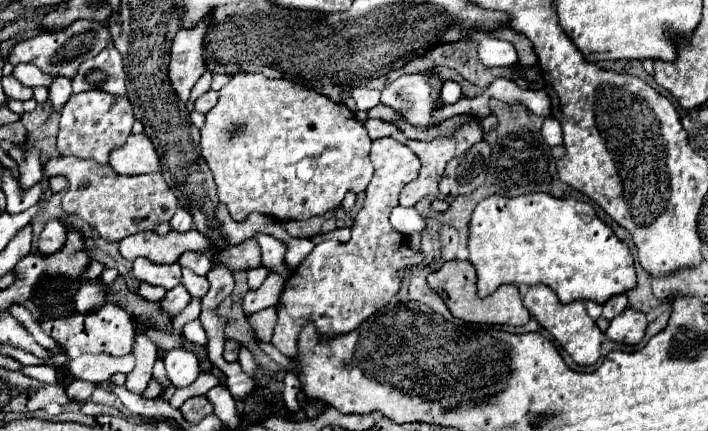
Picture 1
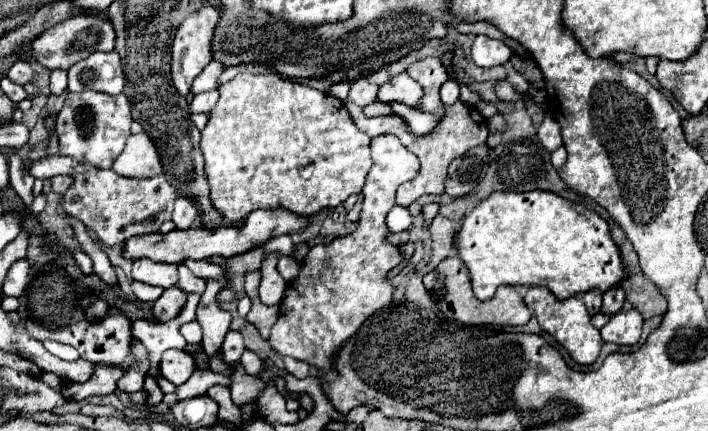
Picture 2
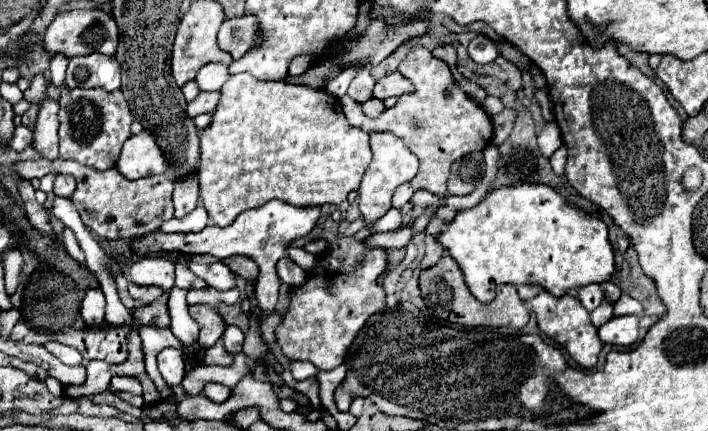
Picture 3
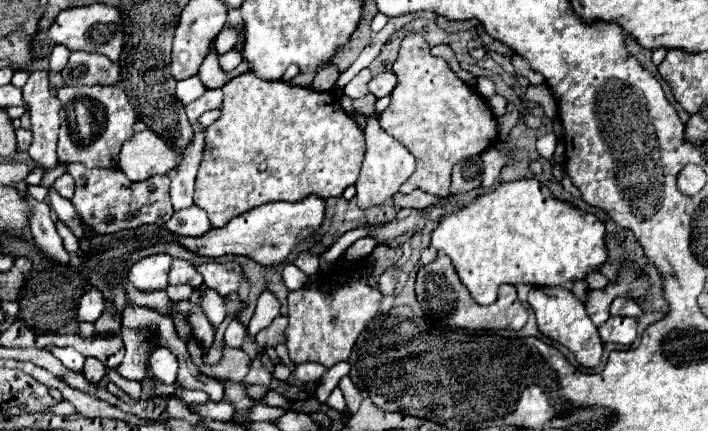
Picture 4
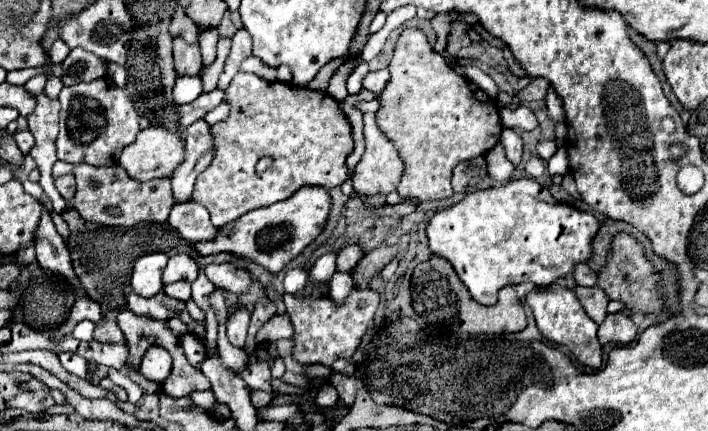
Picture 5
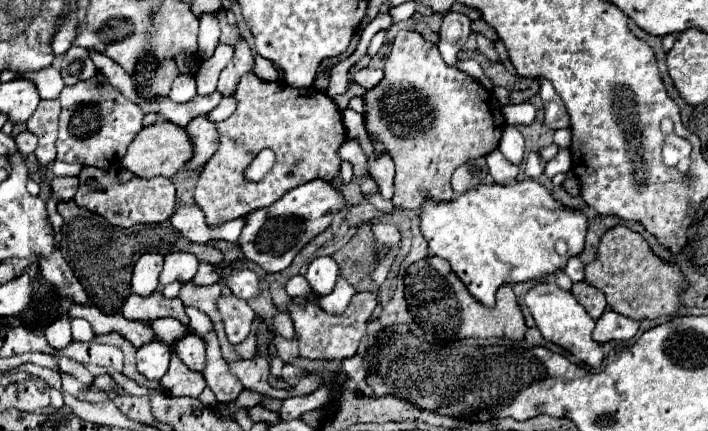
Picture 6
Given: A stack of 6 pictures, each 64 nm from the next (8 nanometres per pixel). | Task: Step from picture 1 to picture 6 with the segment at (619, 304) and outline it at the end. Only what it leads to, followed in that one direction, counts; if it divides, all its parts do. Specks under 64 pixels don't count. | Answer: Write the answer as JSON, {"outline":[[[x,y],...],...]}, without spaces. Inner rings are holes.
{"outline":[[[570,258],[566,270],[564,270],[574,282],[584,282],[584,264],[578,260],[578,258]]]}

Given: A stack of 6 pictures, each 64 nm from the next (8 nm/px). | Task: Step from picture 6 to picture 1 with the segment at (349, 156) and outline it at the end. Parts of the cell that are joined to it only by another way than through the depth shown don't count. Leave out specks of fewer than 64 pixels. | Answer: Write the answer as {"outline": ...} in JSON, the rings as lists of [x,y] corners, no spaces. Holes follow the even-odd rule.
{"outline":[[[380,138],[372,142],[370,158],[374,164],[374,178],[366,188],[364,206],[354,218],[350,242],[316,244],[316,248],[286,280],[276,306],[278,324],[274,328],[272,344],[288,358],[296,354],[298,334],[304,324],[314,322],[324,336],[356,330],[368,316],[384,308],[398,294],[402,280],[400,274],[424,262],[424,254],[412,250],[406,236],[394,230],[388,220],[392,208],[398,206],[400,190],[420,172],[418,156],[394,138]]]}

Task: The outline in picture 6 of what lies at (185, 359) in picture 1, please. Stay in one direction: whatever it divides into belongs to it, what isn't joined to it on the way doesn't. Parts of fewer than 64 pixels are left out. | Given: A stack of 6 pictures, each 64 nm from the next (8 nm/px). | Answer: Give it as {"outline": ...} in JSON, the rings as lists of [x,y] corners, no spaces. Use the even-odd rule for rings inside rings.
{"outline":[[[158,340],[144,344],[136,352],[138,372],[144,374],[148,380],[160,380],[168,372],[170,364],[170,348]]]}

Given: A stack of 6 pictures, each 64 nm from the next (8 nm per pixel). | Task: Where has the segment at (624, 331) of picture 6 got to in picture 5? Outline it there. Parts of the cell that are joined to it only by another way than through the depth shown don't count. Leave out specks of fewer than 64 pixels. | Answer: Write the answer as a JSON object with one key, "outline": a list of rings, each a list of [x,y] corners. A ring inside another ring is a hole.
{"outline":[[[608,314],[606,320],[598,328],[598,338],[602,344],[616,342],[616,344],[630,344],[636,338],[636,324],[626,314]]]}

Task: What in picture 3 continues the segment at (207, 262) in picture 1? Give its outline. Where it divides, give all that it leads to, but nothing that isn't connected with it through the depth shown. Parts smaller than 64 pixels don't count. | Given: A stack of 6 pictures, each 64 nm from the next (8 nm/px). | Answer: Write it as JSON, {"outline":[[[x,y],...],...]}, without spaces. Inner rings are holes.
{"outline":[[[190,262],[188,268],[192,272],[196,272],[196,276],[200,276],[210,288],[216,288],[216,290],[230,290],[234,288],[234,280],[236,276],[232,274],[232,270],[228,266],[224,266],[222,262],[214,262],[214,264],[196,264],[196,262]]]}

